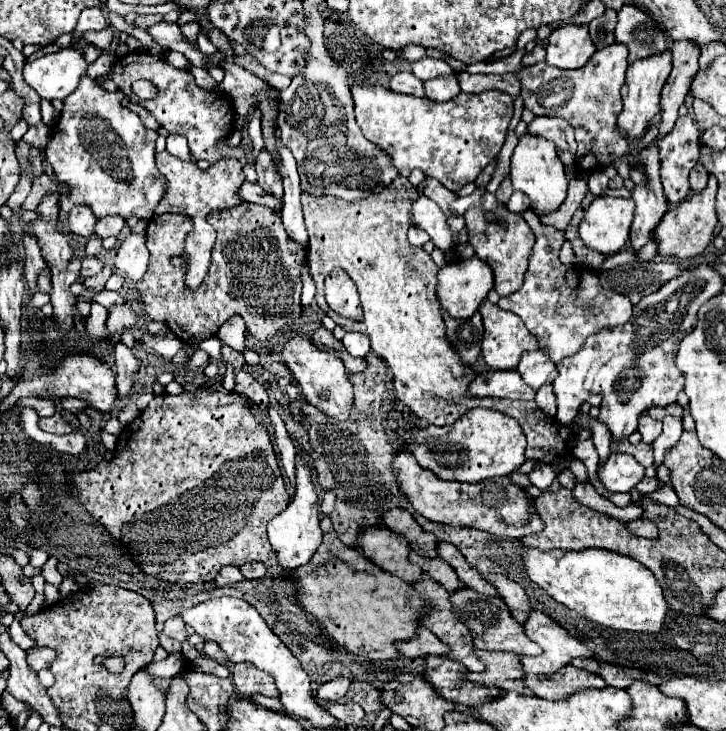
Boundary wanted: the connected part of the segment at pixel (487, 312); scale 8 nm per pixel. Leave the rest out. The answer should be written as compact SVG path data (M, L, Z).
M482 301L482 307L478 309L484 321L484 339L482 339L482 357L490 369L516 369L522 353L538 349L538 339L526 329L524 321L510 311L500 309L498 305L490 301Z

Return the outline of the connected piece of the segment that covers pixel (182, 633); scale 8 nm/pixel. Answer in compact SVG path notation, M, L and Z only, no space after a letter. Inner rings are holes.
M172 617L164 623L164 633L170 637L170 639L176 639L176 641L186 641L188 639L188 633L186 633L186 625L180 617Z

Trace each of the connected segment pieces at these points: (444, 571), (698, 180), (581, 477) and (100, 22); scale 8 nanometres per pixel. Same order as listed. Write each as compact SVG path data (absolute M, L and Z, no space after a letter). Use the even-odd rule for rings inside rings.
M426 559L426 563L422 565L422 569L424 569L424 573L428 573L428 575L434 577L436 581L440 581L448 591L466 587L466 585L458 579L458 575L450 569L450 565L446 565L446 561L442 561L442 559L432 559L432 561ZM430 563L432 563L432 569L430 569Z
M698 163L692 171L690 171L690 185L692 185L692 191L702 191L706 187L706 181L708 181L708 171Z
M574 458L569 469L572 471L579 482L590 483L587 476L587 469L581 460Z
M90 7L90 9L84 9L80 13L80 21L72 33L74 37L74 45L80 41L80 37L86 33L86 31L102 31L106 27L106 17L104 17L104 9L102 7Z

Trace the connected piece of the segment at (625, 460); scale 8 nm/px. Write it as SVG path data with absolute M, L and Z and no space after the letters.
M622 453L610 455L608 461L598 469L598 479L610 493L628 493L638 485L638 481L642 481L642 477L644 467L638 465L634 457Z

